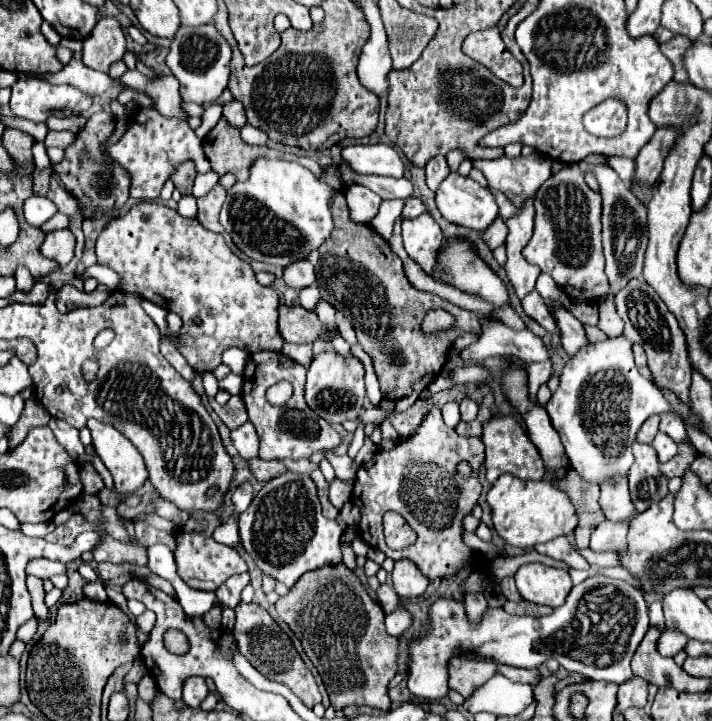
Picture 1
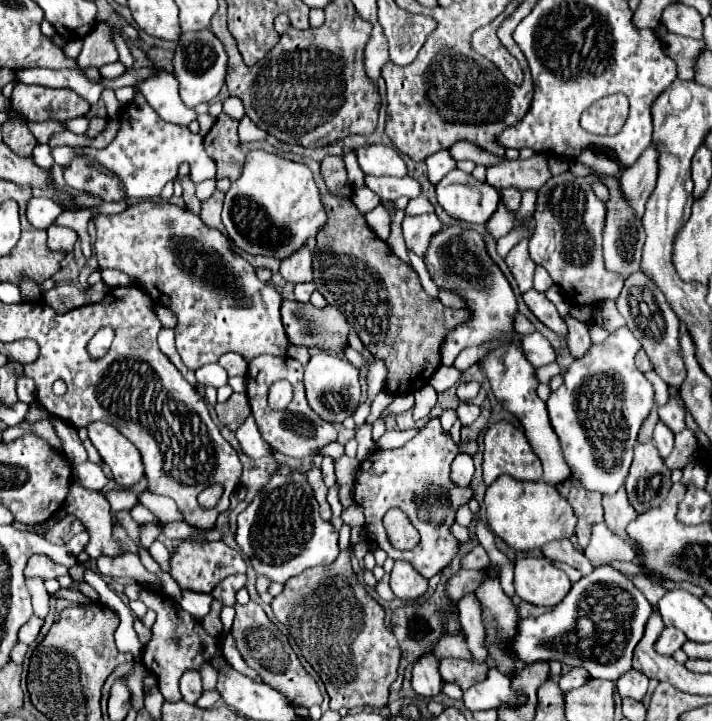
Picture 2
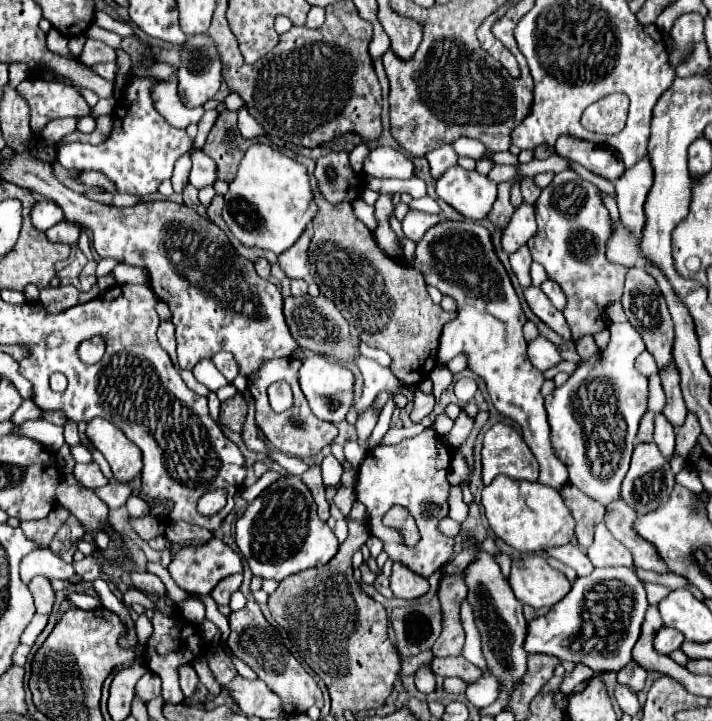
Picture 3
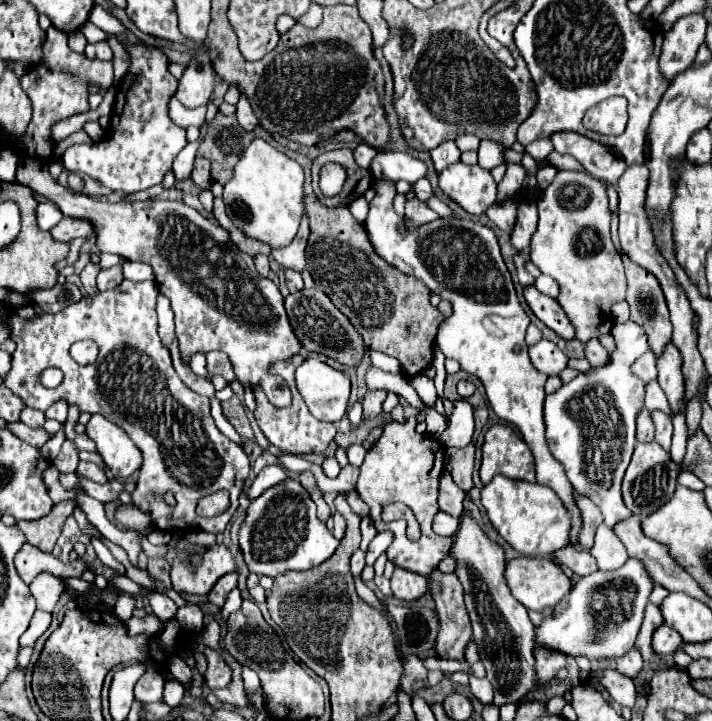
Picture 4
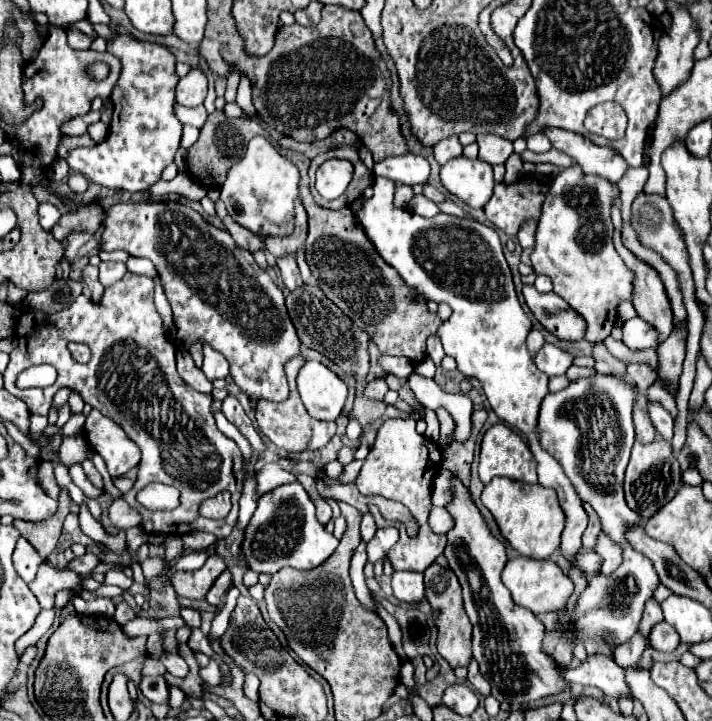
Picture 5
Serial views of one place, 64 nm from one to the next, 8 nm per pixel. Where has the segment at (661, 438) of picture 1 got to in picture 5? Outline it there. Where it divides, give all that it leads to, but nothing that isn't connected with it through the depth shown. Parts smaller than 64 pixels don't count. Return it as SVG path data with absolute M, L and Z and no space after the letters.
M648 402L648 414L650 414L650 420L652 420L656 432L662 434L664 440L672 440L674 418L670 416L670 412L658 402Z

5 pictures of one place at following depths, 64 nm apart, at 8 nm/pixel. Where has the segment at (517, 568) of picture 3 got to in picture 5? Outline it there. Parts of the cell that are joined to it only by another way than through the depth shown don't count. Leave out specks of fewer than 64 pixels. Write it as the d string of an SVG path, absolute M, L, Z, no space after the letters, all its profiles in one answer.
M512 558L506 562L504 572L502 572L502 582L506 588L512 592L512 600L516 600L518 606L528 608L534 614L544 614L544 612L564 612L566 602L574 592L572 580L560 570L560 566L552 560L532 560L532 558Z

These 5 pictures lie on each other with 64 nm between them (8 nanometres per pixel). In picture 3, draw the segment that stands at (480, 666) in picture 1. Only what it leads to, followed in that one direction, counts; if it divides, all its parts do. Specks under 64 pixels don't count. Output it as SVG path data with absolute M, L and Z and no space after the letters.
M458 656L458 658L446 658L442 662L442 668L440 668L440 662L442 662L440 658L432 658L431 669L436 674L440 674L442 678L446 678L446 676L458 676L458 678L462 678L462 680L466 680L470 684L470 682L474 682L474 680L478 680L482 676L482 670L476 668L474 664L470 664L468 660L464 660L462 656Z

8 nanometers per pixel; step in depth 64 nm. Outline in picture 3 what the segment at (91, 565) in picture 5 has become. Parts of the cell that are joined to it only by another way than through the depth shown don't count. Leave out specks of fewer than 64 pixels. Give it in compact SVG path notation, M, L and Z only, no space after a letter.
M36 548L30 554L20 560L20 578L24 584L28 584L34 576L48 576L48 578L72 578L76 576L76 570L72 564L66 564L58 556L54 556L50 550Z

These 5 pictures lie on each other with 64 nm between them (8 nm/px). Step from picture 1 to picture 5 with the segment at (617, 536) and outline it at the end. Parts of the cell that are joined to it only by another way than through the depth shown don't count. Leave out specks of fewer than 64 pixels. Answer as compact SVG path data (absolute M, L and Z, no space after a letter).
M600 534L598 536L598 544L596 544L596 552L604 558L604 564L602 564L602 574L610 576L618 566L620 566L620 548L616 548L616 544L612 544L612 540L608 540L608 536Z

